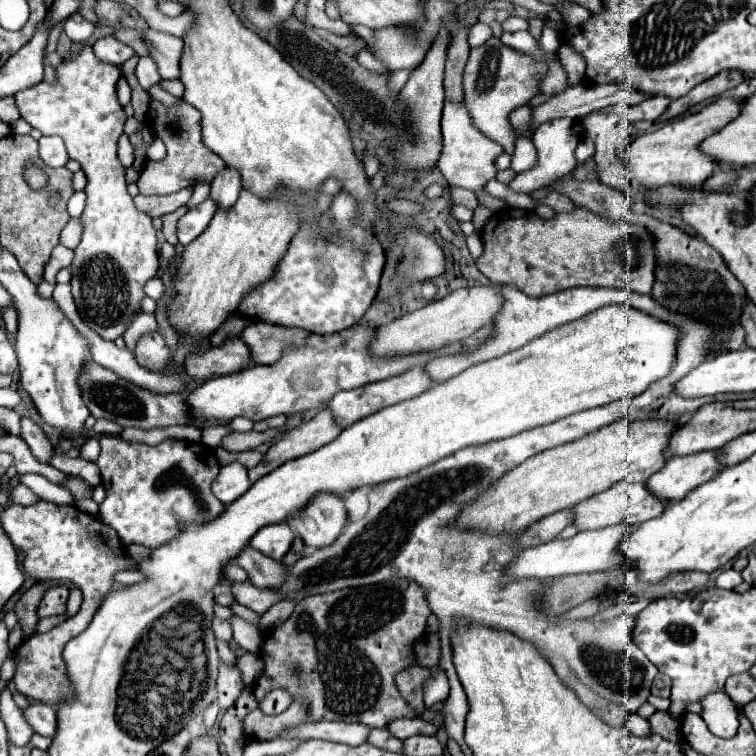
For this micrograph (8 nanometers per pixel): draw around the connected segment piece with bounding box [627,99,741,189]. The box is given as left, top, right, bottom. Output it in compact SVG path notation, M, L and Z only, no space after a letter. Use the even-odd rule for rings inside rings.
M717 99L693 115L683 115L667 121L661 129L645 133L627 145L631 163L631 187L659 189L663 185L697 185L703 183L717 167L697 151L697 143L713 131L719 131L737 113L737 103L741 99Z

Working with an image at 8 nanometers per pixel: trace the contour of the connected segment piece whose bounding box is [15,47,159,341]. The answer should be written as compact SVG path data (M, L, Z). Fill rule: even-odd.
M85 47L79 51L75 59L69 63L61 63L57 67L57 83L49 85L41 81L35 87L29 87L25 91L19 91L15 95L17 107L21 111L21 117L29 121L33 127L37 127L43 135L59 135L67 147L69 159L79 161L81 169L85 171L87 185L87 205L81 215L83 223L83 239L75 249L75 257L71 263L71 289L73 299L79 309L81 319L97 331L105 341L115 341L125 333L129 323L135 319L137 313L141 313L141 301L145 297L145 283L157 275L159 257L157 257L157 231L151 225L151 217L137 211L133 205L131 195L127 193L125 183L125 167L121 165L117 157L117 141L123 133L125 125L125 111L115 95L115 83L121 77L121 69L109 63L97 61L91 47Z

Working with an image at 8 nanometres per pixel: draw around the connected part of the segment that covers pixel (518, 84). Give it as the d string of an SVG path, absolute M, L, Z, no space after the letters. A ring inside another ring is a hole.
M491 37L485 45L471 49L469 61L463 73L463 91L465 103L473 117L473 125L489 135L493 141L501 143L507 153L513 153L513 127L507 121L507 115L525 105L533 95L539 93L539 79L545 73L545 63L535 61L529 55L521 55L501 43L501 39Z

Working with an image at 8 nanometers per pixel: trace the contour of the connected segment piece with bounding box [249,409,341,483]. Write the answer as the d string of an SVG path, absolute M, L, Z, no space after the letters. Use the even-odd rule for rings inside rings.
M329 409L319 411L311 421L301 423L299 427L287 431L281 439L277 439L265 453L263 461L259 465L255 465L253 469L249 469L249 479L253 483L259 481L263 475L271 473L275 467L317 451L319 447L333 441L339 433L341 431L337 431L337 427L333 427L333 417L331 417Z

